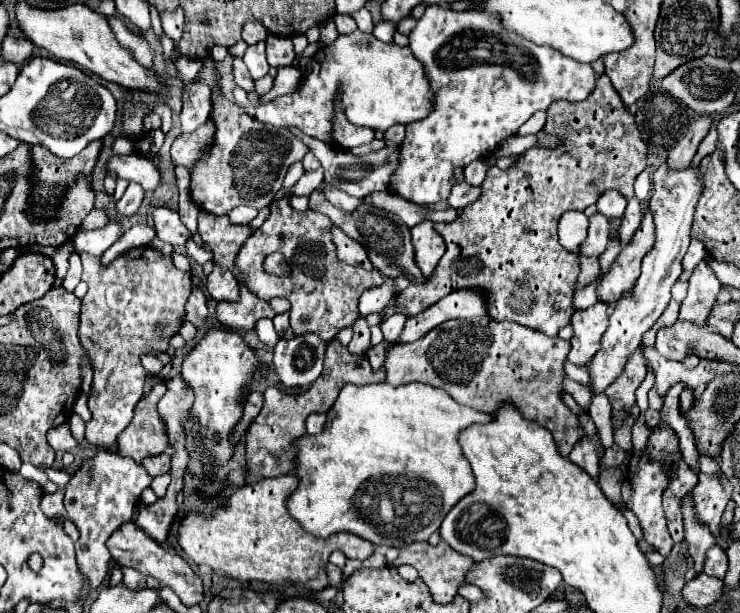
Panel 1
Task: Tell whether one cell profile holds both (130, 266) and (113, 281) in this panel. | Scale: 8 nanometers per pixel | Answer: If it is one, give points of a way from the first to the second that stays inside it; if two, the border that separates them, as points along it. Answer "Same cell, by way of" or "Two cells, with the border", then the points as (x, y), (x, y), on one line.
Same cell, by way of (128, 277)

